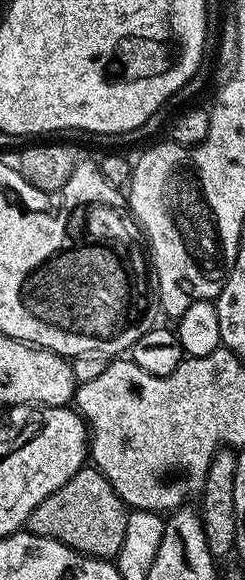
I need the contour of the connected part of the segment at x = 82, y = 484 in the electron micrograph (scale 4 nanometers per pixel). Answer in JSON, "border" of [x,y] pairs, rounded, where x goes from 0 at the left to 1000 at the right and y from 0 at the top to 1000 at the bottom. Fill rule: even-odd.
{"border":[[[347,802],[118,884],[102,909],[131,922],[233,933],[327,957],[453,967],[473,962],[510,928],[522,883],[437,824],[384,802]]]}

